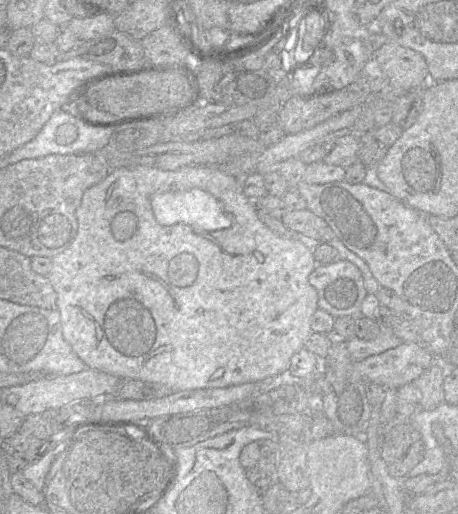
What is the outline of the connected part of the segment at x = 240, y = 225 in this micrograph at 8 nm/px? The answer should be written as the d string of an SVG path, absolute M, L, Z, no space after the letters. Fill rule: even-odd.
M190 165L177 170L162 170L151 166L137 166L133 168L112 169L109 175L101 182L87 189L83 195L81 204L77 209L78 233L72 245L62 254L54 256L51 273L46 277L54 287L58 299L57 310L61 315L64 338L74 347L79 356L86 363L87 368L102 371L119 379L135 379L145 382L160 383L170 387L173 392L194 389L224 388L249 382L259 382L268 377L286 375L292 356L305 347L309 335L312 333L311 318L318 309L318 293L309 283L309 275L315 269L317 263L313 255L313 244L304 239L287 239L276 235L258 217L257 208L253 200L243 193L242 178L237 178L223 172L215 166Z

